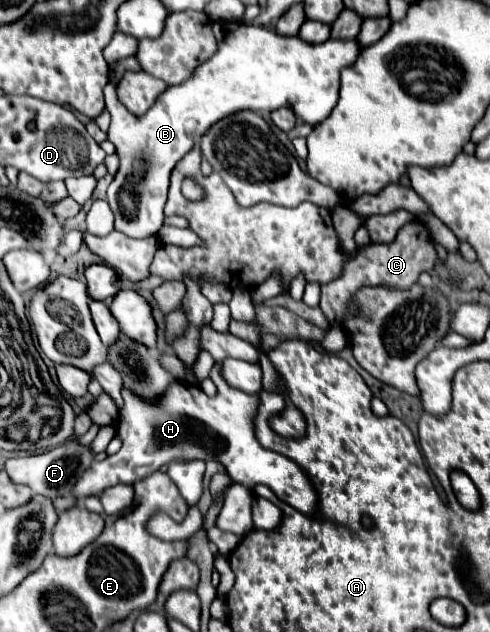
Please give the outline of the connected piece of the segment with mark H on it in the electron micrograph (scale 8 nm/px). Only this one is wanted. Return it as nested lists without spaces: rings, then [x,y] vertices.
[[[220,364],[214,366],[212,376],[218,386],[218,394],[214,398],[208,398],[198,386],[178,380],[172,382],[162,396],[150,402],[134,394],[130,388],[124,388],[124,406],[116,420],[122,448],[106,460],[92,464],[90,470],[86,470],[86,474],[76,482],[74,496],[98,496],[104,488],[114,484],[134,484],[150,472],[156,472],[176,460],[216,460],[224,464],[228,476],[236,484],[242,484],[248,490],[258,484],[266,484],[286,504],[302,510],[304,514],[316,514],[316,492],[310,486],[306,472],[290,458],[262,448],[254,436],[252,420],[258,408],[258,394],[244,394],[230,388],[220,376]]]

